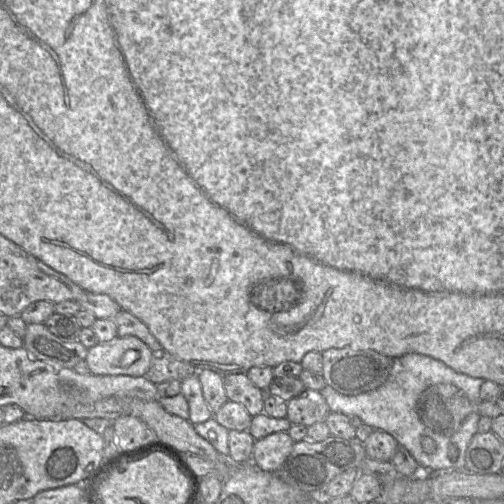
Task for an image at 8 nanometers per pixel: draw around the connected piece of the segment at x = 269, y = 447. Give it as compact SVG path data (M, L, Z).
M287 432L272 433L255 440L251 462L265 472L276 473L292 451L294 441Z

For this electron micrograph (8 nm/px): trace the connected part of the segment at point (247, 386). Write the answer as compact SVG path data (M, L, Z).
M246 373L224 375L223 383L228 400L242 404L252 417L264 412L266 393L256 387Z

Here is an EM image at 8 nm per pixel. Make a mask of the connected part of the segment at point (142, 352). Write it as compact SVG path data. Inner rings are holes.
M116 337L88 348L85 361L94 375L146 375L156 354L139 338Z

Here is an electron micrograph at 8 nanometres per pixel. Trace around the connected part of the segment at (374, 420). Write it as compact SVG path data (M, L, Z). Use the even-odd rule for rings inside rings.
M408 353L398 358L393 358L392 370L384 384L378 388L357 395L345 395L339 393L331 386L326 385L319 392L326 400L331 412L338 412L350 416L357 416L363 424L369 425L374 430L382 430L393 436L399 446L409 451L420 466L421 472L448 472L450 470L464 470L466 450L473 436L478 433L480 415L469 414L463 421L458 431L451 437L437 434L424 425L417 413L417 402L421 393L429 386L439 383L453 384L461 389L472 402L482 401L480 387L485 382L484 378L471 377L456 372L442 361L430 356ZM430 437L436 444L433 454L424 452L421 439ZM454 444L459 449L459 456L455 461L450 460L448 449Z

